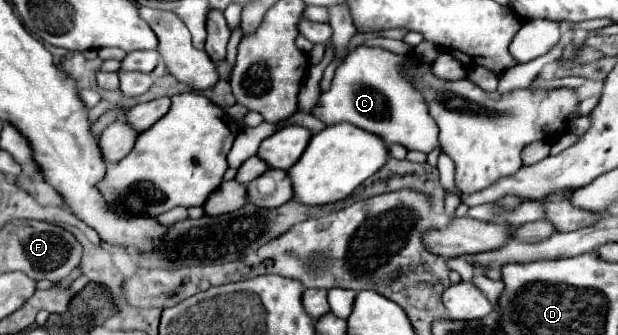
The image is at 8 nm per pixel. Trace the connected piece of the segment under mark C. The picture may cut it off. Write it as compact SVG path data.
M355 48L353 52L349 52L347 60L335 70L331 88L321 94L313 116L327 126L351 122L367 132L375 132L375 136L383 136L383 140L387 140L389 144L401 144L407 150L419 150L429 154L435 148L441 148L437 140L439 128L429 116L427 106L423 104L423 96L399 72L399 62L405 60L413 58L397 56L383 48Z

